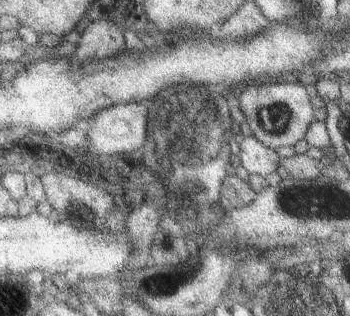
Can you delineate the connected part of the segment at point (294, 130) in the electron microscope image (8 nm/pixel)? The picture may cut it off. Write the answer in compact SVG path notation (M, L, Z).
M291 82L281 84L257 84L245 86L237 92L237 105L245 117L253 137L265 147L273 150L278 147L293 147L304 139L309 148L321 150L331 146L323 122L313 121L310 98L303 85Z

